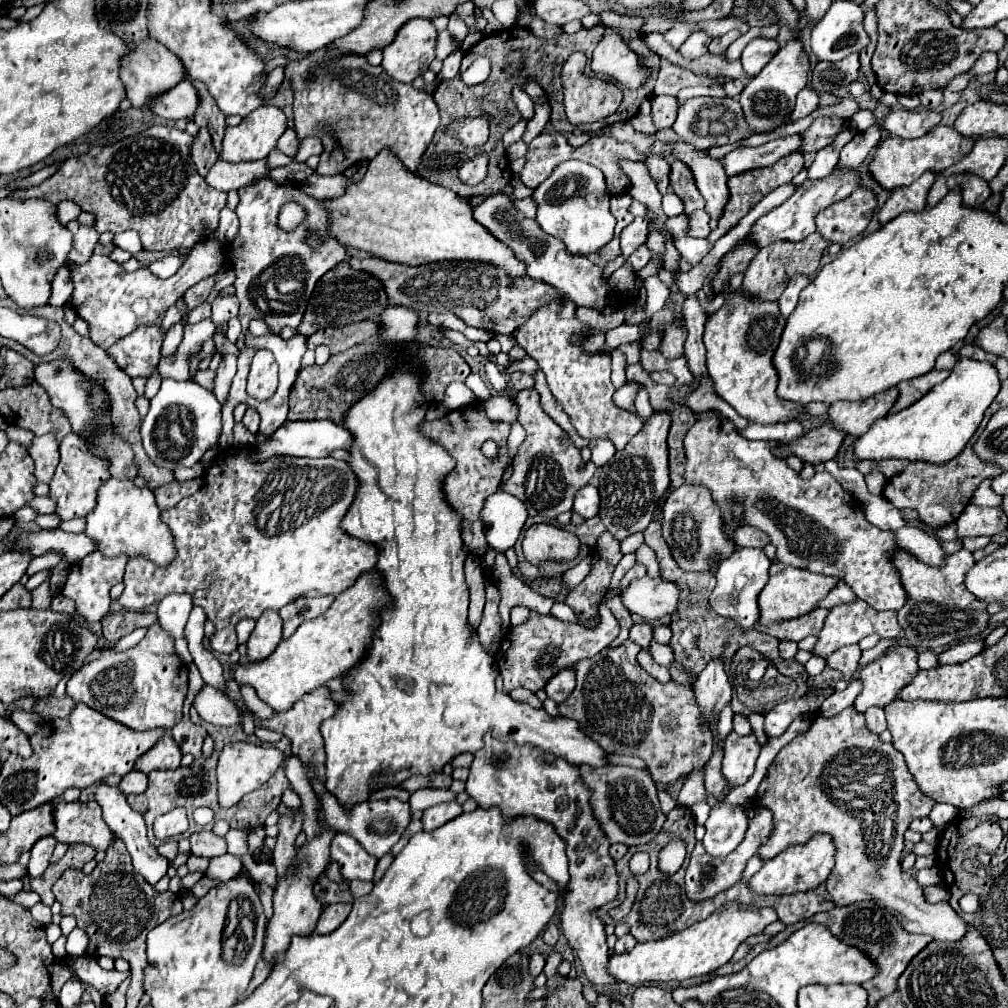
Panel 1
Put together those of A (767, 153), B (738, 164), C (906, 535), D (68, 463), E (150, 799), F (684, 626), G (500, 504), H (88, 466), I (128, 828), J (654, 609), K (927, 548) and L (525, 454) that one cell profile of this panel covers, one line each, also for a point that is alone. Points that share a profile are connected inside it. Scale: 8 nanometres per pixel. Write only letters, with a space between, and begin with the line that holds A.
A B
C K
D H
E
F
G
I
J
L

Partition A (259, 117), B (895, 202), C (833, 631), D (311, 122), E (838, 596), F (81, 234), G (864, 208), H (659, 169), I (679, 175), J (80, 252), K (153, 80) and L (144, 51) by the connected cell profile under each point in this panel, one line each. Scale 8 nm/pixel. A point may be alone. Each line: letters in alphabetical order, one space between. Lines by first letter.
A
B
C
D
E
F J
G
H
I
K L

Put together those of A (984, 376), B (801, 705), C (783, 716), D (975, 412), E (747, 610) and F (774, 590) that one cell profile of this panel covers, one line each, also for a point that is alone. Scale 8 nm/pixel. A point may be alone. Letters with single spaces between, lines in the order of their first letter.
A D
B C
E
F

